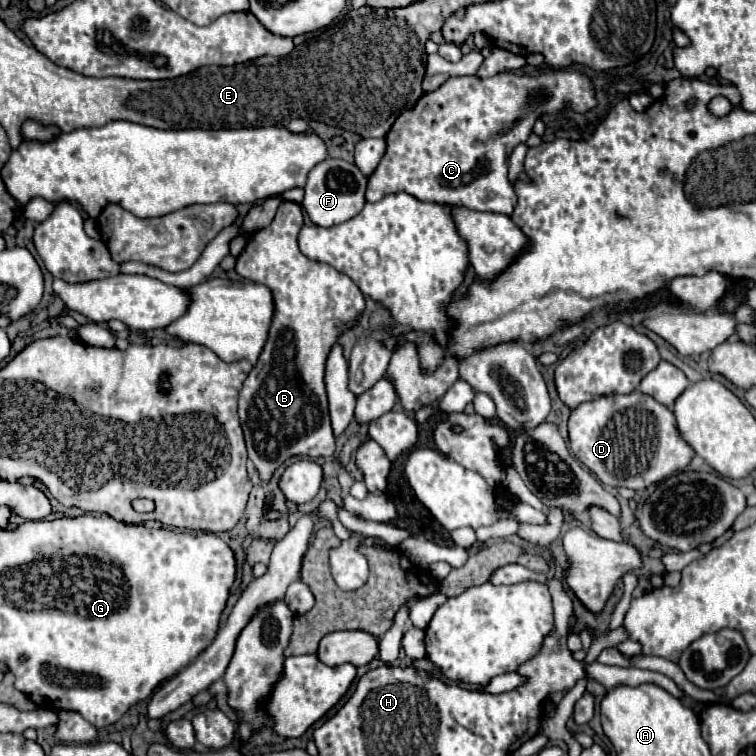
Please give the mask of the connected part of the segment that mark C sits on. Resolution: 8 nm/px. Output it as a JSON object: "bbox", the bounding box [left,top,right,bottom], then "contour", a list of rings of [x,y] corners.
{"bbox":[366,71,596,215],"contour":[[[550,71],[538,77],[516,73],[496,73],[488,79],[476,75],[450,77],[440,89],[422,95],[414,107],[402,111],[394,121],[386,133],[386,153],[376,171],[368,177],[366,201],[374,203],[390,193],[408,193],[424,203],[452,203],[476,211],[512,215],[516,193],[508,179],[510,153],[518,143],[528,139],[538,117],[544,113],[556,113],[566,105],[580,113],[596,105],[594,87],[586,75],[578,71]]]}

